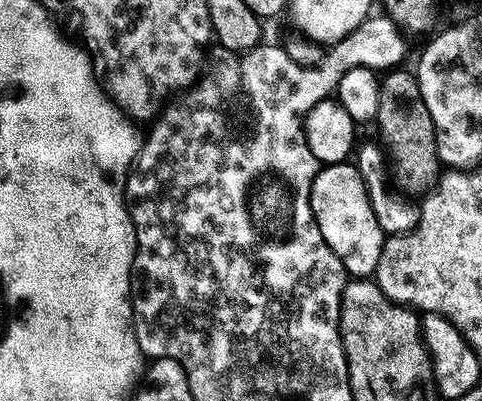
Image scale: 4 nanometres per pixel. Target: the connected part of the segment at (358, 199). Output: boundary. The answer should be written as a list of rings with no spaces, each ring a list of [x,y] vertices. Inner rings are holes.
[[[354,162],[328,163],[320,166],[311,190],[313,217],[321,229],[321,237],[341,261],[351,277],[371,277],[381,261],[385,238],[381,225],[370,203],[366,183]]]

